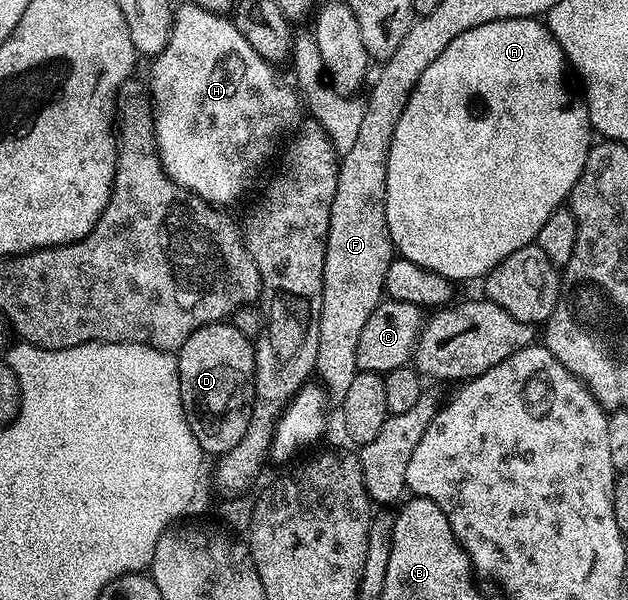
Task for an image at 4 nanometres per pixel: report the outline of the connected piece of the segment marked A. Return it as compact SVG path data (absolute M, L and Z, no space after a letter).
M532 17L489 21L489 25L477 25L477 29L461 33L461 37L448 45L445 53L441 53L441 57L437 57L437 61L433 61L425 73L421 73L421 81L417 81L412 89L405 113L401 113L401 121L397 121L397 133L393 133L393 145L387 158L387 224L396 252L402 258L425 269L433 269L433 273L441 273L441 277L452 281L482 280L498 263L505 261L509 253L517 253L517 249L530 247L538 240L541 225L549 221L558 207L568 202L573 185L577 185L577 177L581 177L581 169L585 169L585 161L593 146L593 128L586 102L571 92L567 84L567 71L569 75L567 56L561 45L551 36L547 26Z

